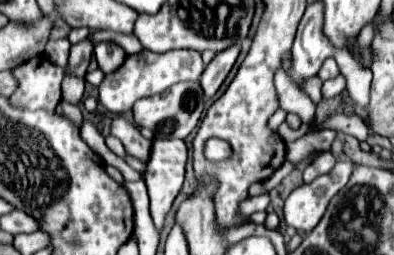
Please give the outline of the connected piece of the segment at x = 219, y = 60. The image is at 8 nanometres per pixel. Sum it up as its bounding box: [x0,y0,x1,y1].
[200,44,240,98]

